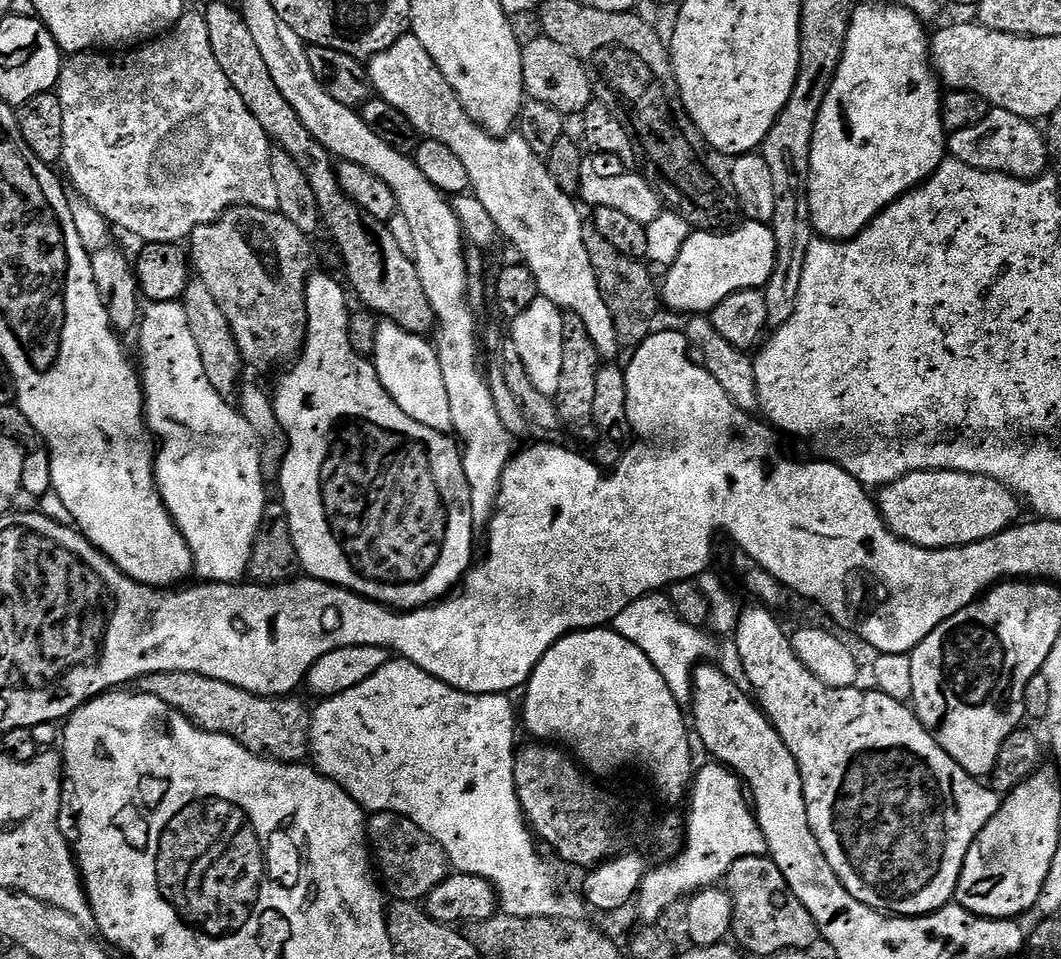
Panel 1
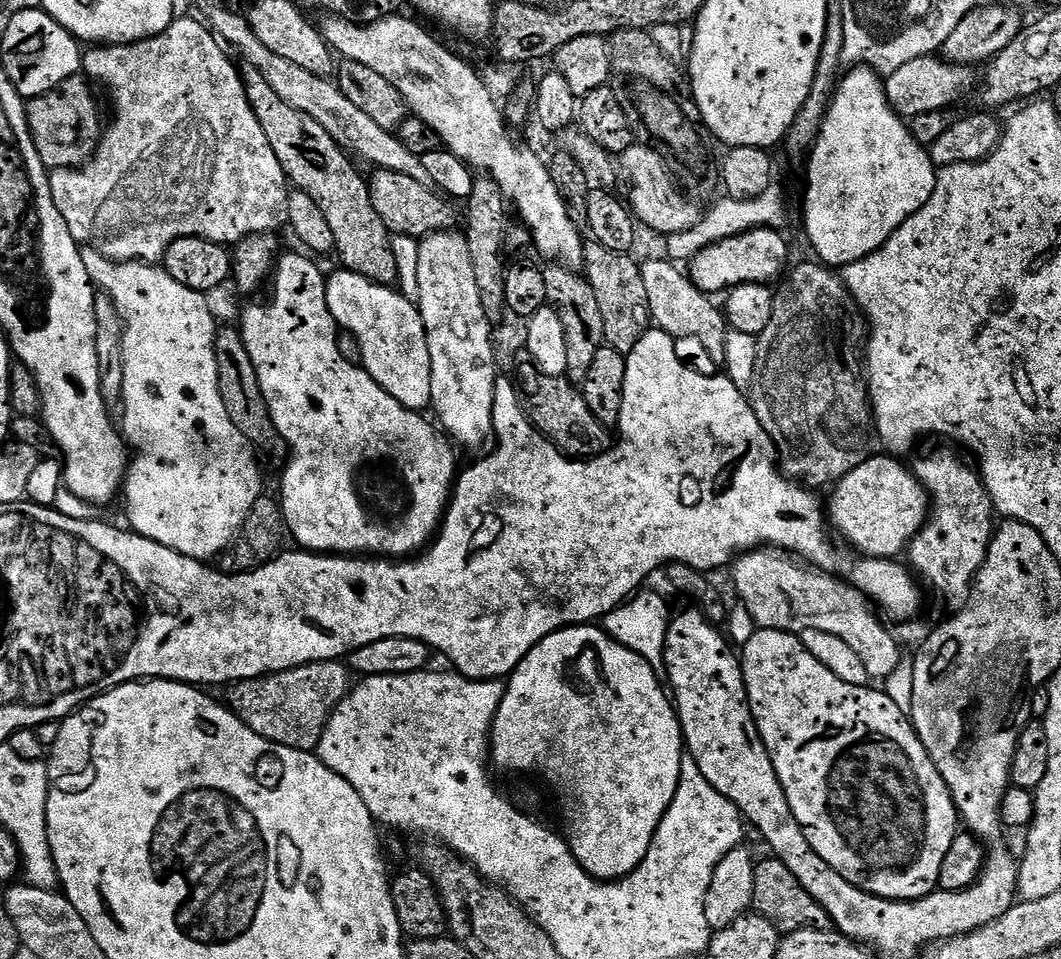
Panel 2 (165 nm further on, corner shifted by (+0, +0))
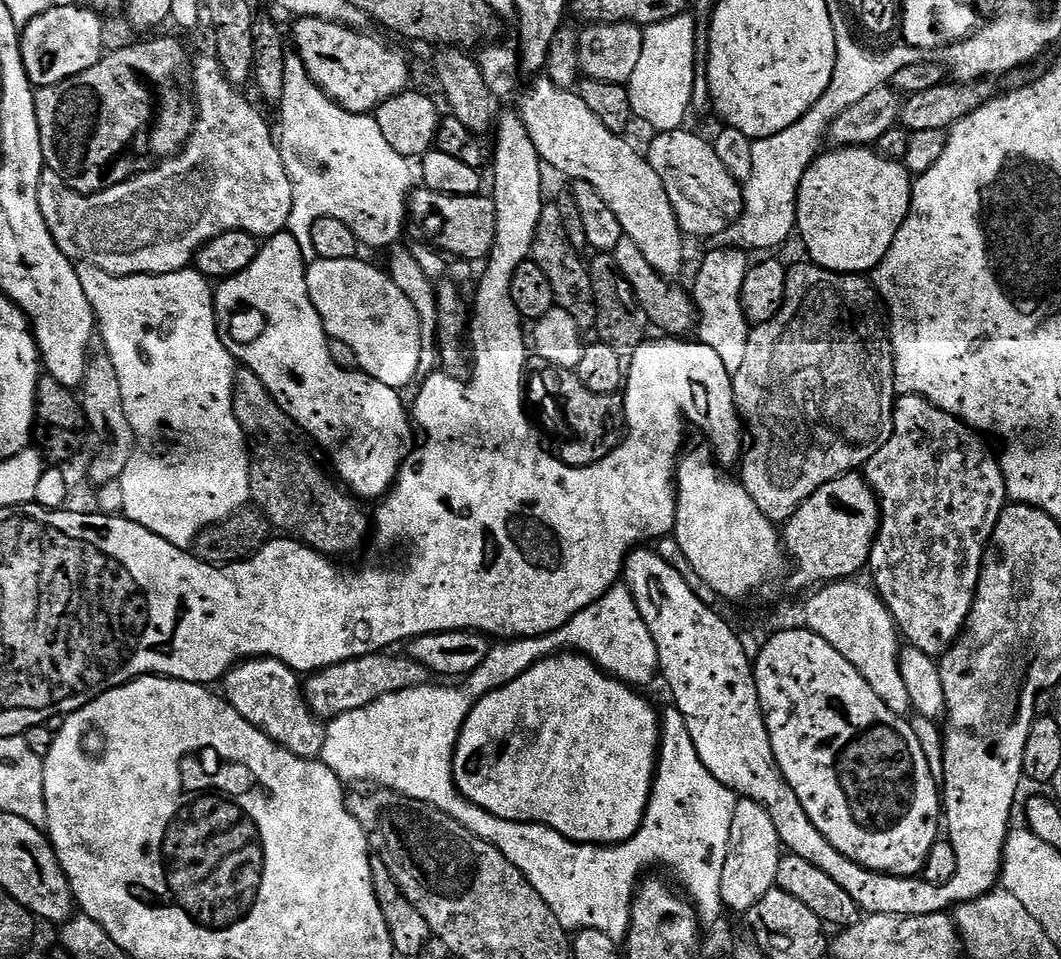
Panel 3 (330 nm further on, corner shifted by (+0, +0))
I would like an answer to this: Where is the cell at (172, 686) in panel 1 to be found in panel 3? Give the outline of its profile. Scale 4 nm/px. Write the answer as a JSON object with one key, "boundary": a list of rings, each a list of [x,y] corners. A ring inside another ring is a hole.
{"boundary":[[[387,651],[375,652],[369,656],[359,656],[341,664],[307,677],[303,685],[312,713],[321,721],[327,722],[343,712],[358,710],[362,706],[370,706],[370,702],[378,702],[378,698],[386,698],[386,694],[398,694],[402,690],[420,688],[429,683],[430,673],[416,660],[404,656],[388,656]]]}

